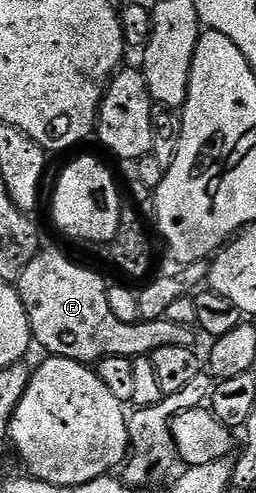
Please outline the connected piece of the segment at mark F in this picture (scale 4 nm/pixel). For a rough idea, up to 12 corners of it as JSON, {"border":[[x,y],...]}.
{"border":[[43,249],[16,283],[35,343],[95,364],[191,349],[168,319],[124,324],[96,272]]}

